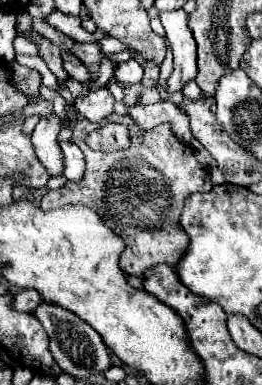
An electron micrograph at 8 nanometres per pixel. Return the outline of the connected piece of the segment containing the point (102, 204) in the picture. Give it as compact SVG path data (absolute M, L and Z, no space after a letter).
M69 104L65 106L69 116L69 128L73 130L71 142L77 144L85 154L85 174L81 180L67 180L65 186L47 192L41 198L43 210L55 210L69 204L85 204L91 206L99 218L111 228L111 232L119 234L125 242L125 250L119 256L119 268L133 276L143 276L143 270L167 262L175 266L179 254L187 248L187 234L179 224L179 214L183 210L183 202L187 194L193 192L209 192L213 188L209 172L197 162L191 146L181 142L169 124L159 124L153 130L141 130L135 120L127 114L111 114L105 118L107 122L121 122L131 130L131 146L115 152L91 150L85 144L89 132L99 128L99 122L89 122L79 112L75 112Z

